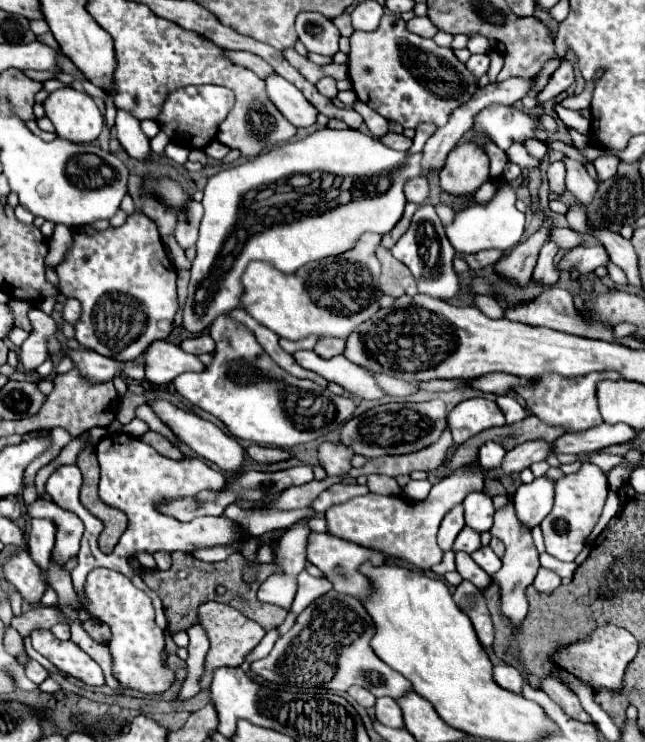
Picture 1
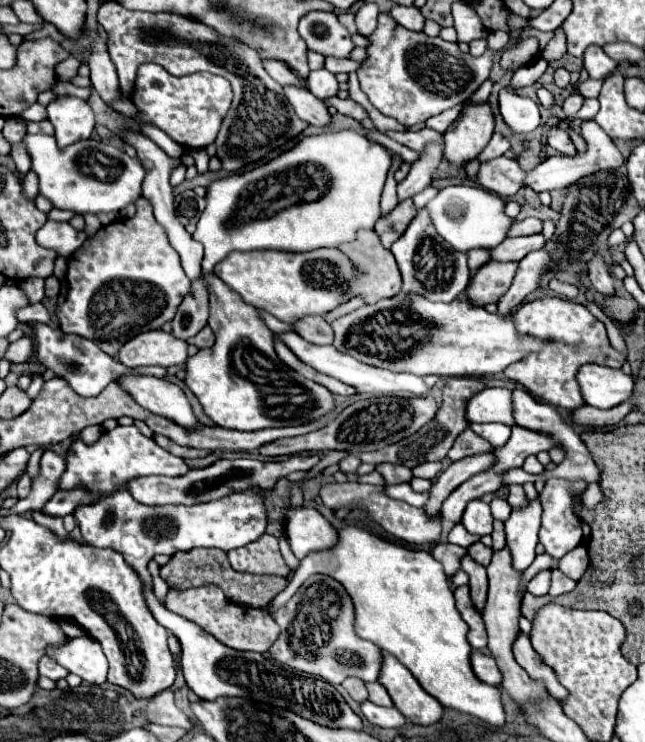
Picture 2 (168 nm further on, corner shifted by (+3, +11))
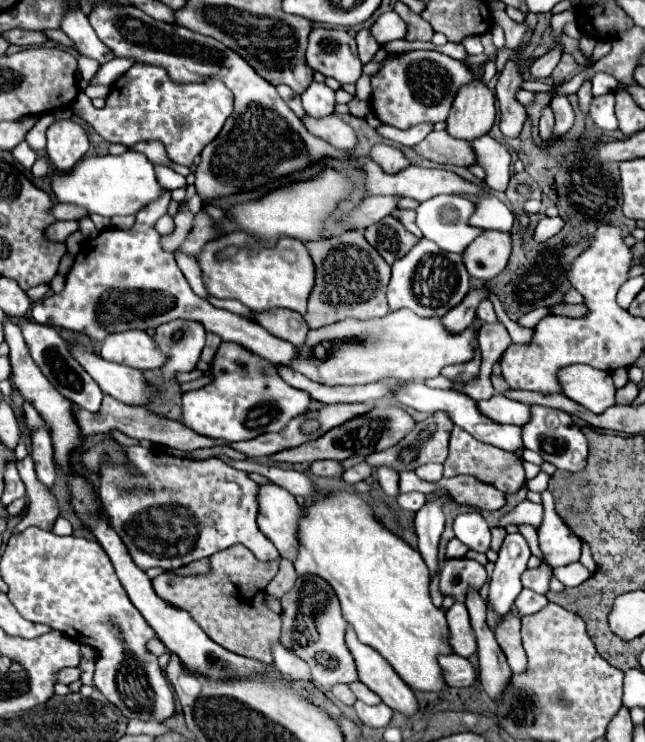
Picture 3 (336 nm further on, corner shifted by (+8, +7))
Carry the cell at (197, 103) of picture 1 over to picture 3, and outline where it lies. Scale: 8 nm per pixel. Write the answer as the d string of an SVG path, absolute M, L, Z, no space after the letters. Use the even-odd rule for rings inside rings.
M134 64L124 76L120 76L112 86L110 94L106 98L106 106L102 110L92 106L92 100L80 92L76 100L72 102L72 112L86 120L104 140L118 142L128 148L132 148L138 142L144 140L160 140L166 146L168 156L184 166L192 166L194 158L200 156L202 148L216 138L216 134L222 130L226 118L232 114L232 92L220 82L220 80L208 80L208 82L194 82L194 84L176 84L168 78L166 70L150 64Z

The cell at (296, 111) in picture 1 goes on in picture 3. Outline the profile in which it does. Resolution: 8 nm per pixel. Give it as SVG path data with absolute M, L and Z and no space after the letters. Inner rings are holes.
M304 116L302 118L304 126L308 132L312 132L314 136L326 140L328 144L332 144L334 148L338 150L348 150L356 144L356 134L354 130L344 122L340 120L338 116L324 116L322 120L314 120L312 116Z

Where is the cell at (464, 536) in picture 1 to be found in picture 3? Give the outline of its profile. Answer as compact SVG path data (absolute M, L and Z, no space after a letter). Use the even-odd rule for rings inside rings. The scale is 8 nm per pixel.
M452 538L446 546L446 556L448 558L464 558L466 552L468 552L468 546L462 544L458 538Z

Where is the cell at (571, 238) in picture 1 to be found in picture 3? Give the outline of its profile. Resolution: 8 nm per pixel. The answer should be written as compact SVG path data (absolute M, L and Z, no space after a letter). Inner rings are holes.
M488 230L464 250L462 260L470 276L480 280L492 280L504 270L506 256L510 256L510 252L512 232Z

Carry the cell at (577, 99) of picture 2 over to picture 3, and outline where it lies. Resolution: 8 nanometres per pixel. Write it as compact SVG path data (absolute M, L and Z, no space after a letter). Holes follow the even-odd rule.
M584 82L582 86L580 86L580 90L576 92L578 94L578 106L580 106L580 110L584 112L584 114L588 114L588 106L590 106L590 100L592 100L592 84L590 82Z

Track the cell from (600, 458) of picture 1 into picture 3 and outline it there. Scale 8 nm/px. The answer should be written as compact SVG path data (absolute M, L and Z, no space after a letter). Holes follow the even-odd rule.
M532 404L532 416L530 416L528 424L522 426L522 442L524 442L524 448L538 452L546 462L552 462L560 470L580 472L586 466L588 442L586 442L584 434L580 432L580 428L572 422L570 414L566 414L562 410L554 410L554 408L548 410L544 406Z

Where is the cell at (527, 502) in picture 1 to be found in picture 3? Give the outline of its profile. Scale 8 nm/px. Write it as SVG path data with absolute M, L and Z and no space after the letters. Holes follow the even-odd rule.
M520 532L506 534L504 544L498 552L496 568L490 576L490 594L488 600L492 602L492 608L496 614L506 616L510 606L514 604L516 596L522 590L520 576L526 570L528 558L532 556L528 542Z

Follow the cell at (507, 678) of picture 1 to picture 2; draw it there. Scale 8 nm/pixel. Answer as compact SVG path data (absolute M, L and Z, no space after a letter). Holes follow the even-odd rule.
M473 650L471 652L471 668L481 682L493 684L493 686L501 684L501 672L499 672L499 668L491 656Z

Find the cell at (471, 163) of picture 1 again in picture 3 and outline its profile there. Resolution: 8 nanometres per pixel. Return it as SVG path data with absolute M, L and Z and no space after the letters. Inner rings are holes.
M474 80L458 90L446 120L446 132L454 138L474 142L490 132L494 116L494 94L480 80Z

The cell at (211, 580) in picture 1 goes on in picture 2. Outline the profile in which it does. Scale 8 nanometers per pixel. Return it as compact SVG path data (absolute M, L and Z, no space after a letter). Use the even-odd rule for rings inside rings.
M195 548L193 552L177 552L169 560L169 564L161 568L161 578L171 588L193 588L201 584L217 584L225 592L225 596L229 596L229 600L251 608L267 608L269 600L287 586L287 578L281 576L255 576L255 574L243 574L233 570L227 560L227 554L219 548Z

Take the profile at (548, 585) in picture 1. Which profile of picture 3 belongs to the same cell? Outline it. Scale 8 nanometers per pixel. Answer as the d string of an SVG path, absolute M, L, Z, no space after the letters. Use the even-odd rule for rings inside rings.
M524 588L524 590L520 592L520 596L516 598L516 606L518 606L518 610L520 610L522 616L534 614L534 612L542 610L546 604L548 604L548 598L546 598L544 594L532 592L532 590L528 590L528 588Z

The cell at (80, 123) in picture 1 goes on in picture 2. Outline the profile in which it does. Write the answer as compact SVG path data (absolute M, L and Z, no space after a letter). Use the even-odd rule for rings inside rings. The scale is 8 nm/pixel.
M61 96L47 106L49 120L55 126L55 138L59 148L67 148L79 140L91 138L95 126L95 114L89 102L75 96Z

